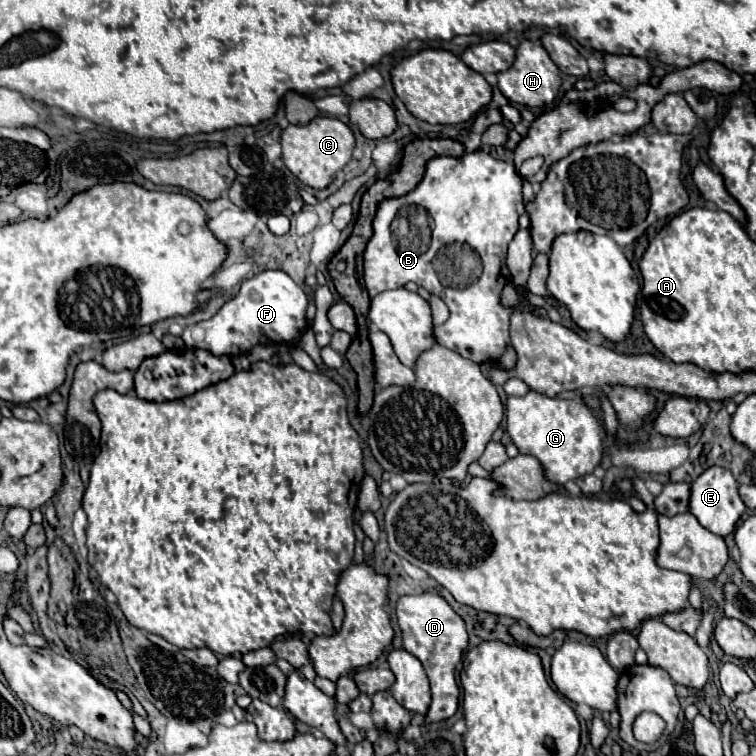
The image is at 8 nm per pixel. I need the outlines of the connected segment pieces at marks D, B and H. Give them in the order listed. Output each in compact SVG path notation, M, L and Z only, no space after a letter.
M436 593L400 597L400 601L396 603L396 619L398 619L398 627L402 631L404 649L420 659L420 663L430 679L432 701L430 701L428 713L424 715L424 721L429 724L452 717L458 709L458 695L460 695L454 671L468 645L468 633L466 633L464 621Z
M484 151L466 153L460 159L432 157L426 163L422 181L414 191L410 191L410 195L386 201L396 201L398 215L384 215L382 209L378 215L374 215L374 233L364 251L364 281L370 297L376 297L378 293L388 289L404 287L408 281L424 287L428 293L438 295L450 309L448 321L434 329L436 343L456 351L458 355L474 363L494 363L504 353L504 347L508 343L510 309L500 305L500 289L508 281L508 269L504 263L506 249L510 239L518 231L518 217L520 213L524 213L522 177L518 175L518 171L514 171L512 163L494 159Z
M522 41L516 47L516 61L512 63L512 67L508 71L498 73L498 89L510 103L542 109L554 101L560 89L560 71L558 67L554 67L548 51L542 45L532 41Z

